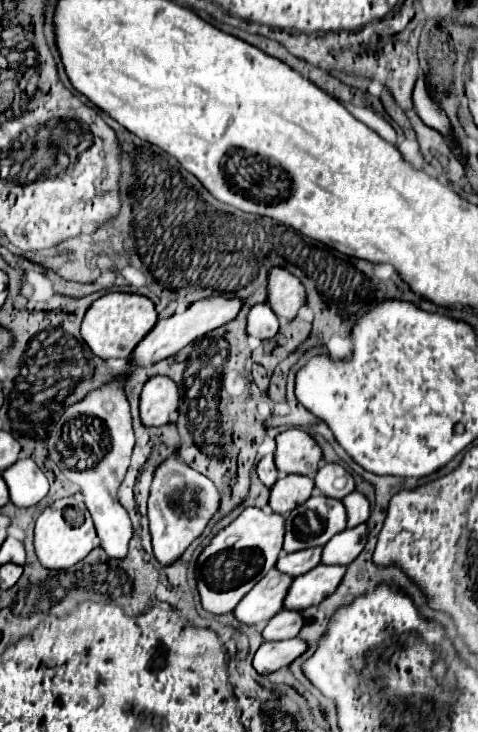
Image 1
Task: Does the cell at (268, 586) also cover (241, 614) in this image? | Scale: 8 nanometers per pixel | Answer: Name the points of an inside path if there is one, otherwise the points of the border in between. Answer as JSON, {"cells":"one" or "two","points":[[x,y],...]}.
{"cells":"one","points":[[256,598]]}

